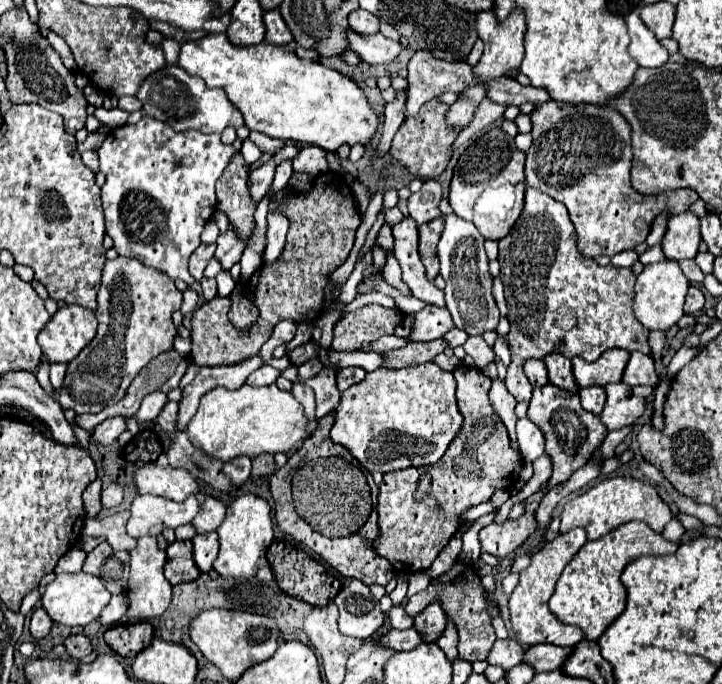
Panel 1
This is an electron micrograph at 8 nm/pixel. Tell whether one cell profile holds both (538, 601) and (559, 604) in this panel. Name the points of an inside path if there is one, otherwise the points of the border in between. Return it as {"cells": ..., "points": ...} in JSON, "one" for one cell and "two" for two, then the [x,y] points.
{"cells":"two","points":[[584,639],[584,633],[581,628],[567,624],[563,625],[550,612],[548,604],[564,568],[578,553]]}

